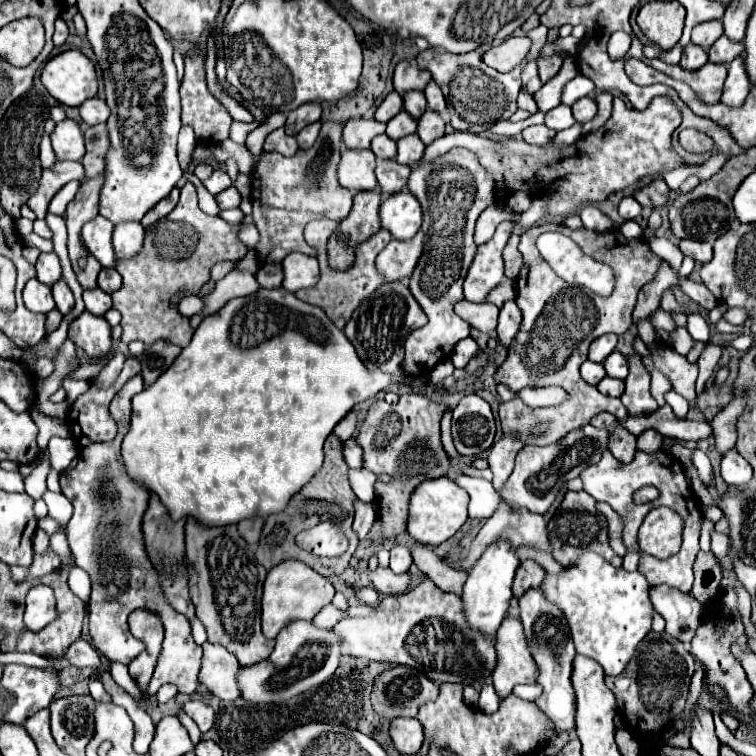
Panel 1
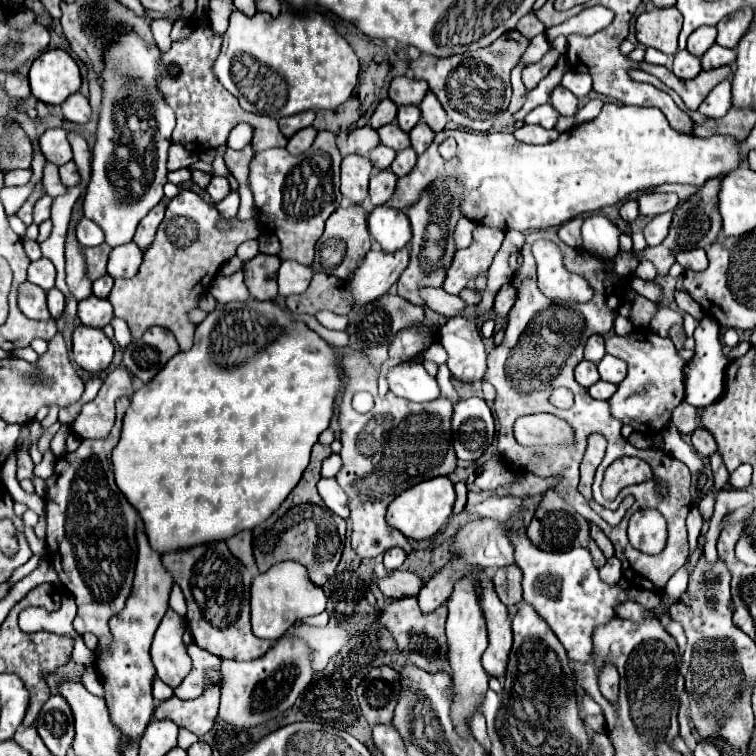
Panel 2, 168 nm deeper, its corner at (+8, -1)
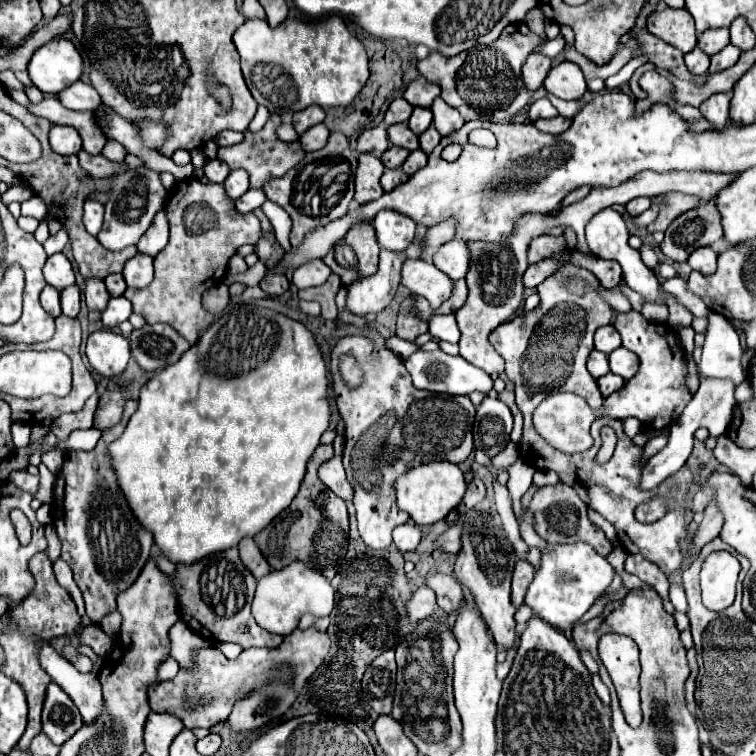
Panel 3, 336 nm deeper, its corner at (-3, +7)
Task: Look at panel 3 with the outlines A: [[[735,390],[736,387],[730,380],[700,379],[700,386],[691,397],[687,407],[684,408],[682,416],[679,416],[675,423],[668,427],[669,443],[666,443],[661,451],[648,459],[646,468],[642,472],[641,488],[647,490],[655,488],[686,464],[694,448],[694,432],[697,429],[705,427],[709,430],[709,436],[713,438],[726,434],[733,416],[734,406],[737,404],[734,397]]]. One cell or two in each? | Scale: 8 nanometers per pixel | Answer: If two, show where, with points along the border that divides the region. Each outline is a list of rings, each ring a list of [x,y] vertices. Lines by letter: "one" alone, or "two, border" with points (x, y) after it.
A: one

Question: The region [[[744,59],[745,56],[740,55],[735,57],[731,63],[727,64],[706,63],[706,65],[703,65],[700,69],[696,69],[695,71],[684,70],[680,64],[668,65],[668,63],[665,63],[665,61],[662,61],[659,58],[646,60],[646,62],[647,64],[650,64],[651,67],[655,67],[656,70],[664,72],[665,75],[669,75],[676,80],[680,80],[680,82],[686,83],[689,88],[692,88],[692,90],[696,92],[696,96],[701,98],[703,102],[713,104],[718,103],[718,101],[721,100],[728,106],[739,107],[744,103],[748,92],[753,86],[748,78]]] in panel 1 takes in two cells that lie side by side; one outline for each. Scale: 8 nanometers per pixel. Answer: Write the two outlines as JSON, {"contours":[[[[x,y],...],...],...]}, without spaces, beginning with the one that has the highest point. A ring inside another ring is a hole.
{"contours":[[[[740,55],[735,57],[731,63],[727,63],[727,79],[724,83],[721,101],[728,106],[739,107],[742,105],[753,86],[748,78],[744,59],[745,56]]],[[[656,58],[646,60],[656,70],[664,72],[680,82],[684,82],[696,92],[696,96],[708,104],[718,103],[722,98],[724,83],[727,79],[727,64],[706,63],[695,71],[684,70],[680,64],[668,65]]]]}

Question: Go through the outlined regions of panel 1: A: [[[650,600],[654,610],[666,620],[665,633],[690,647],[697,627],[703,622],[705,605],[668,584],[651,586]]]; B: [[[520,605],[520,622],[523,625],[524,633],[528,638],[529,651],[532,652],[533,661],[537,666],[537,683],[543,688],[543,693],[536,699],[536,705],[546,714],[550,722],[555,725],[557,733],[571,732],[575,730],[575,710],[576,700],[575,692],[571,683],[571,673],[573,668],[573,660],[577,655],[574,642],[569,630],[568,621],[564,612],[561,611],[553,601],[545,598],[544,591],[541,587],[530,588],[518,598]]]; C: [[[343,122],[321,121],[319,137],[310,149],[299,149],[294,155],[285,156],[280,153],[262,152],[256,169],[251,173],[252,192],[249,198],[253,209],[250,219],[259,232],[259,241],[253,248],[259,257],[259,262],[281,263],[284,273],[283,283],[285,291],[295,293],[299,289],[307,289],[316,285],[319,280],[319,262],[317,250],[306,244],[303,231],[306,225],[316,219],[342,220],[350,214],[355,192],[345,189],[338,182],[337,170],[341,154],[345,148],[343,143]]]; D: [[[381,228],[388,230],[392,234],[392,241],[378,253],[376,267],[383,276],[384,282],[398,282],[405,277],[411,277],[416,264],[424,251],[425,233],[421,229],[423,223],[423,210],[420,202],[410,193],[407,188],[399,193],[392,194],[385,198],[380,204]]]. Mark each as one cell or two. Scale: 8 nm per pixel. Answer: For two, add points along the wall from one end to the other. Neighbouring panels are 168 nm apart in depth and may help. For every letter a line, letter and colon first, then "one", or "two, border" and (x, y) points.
A: one
B: one
C: two, border (316, 258), (313, 255), (293, 251), (281, 262)
D: two, border (420, 227), (411, 238), (406, 240), (393, 238)

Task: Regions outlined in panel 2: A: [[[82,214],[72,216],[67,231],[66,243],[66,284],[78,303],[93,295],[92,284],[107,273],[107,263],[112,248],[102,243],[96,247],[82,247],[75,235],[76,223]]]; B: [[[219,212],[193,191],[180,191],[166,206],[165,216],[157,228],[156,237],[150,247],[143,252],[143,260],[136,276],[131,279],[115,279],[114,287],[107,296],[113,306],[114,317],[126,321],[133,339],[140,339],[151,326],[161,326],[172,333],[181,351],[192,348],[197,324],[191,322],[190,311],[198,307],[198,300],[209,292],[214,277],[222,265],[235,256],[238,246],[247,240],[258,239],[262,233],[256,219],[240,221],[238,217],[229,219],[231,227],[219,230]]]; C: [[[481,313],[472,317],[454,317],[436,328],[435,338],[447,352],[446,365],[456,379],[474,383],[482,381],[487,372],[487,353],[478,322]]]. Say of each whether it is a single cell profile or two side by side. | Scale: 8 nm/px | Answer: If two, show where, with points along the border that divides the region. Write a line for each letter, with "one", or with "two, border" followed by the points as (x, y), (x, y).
A: two, border (83, 247), (82, 255), (85, 263), (85, 273), (92, 283)
B: one
C: one

